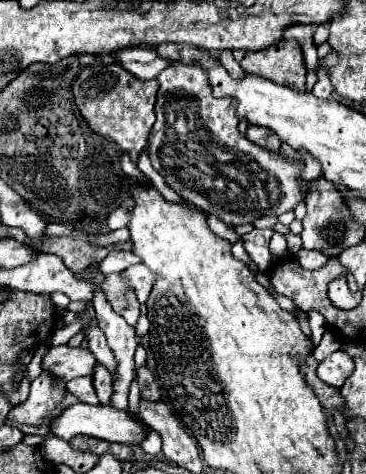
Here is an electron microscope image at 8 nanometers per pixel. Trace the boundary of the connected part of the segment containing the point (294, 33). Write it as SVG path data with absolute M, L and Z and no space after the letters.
M290 25L284 29L284 37L286 39L296 39L302 45L302 53L304 53L304 61L308 69L316 69L318 65L318 57L316 57L316 45L314 45L314 27L310 25Z

